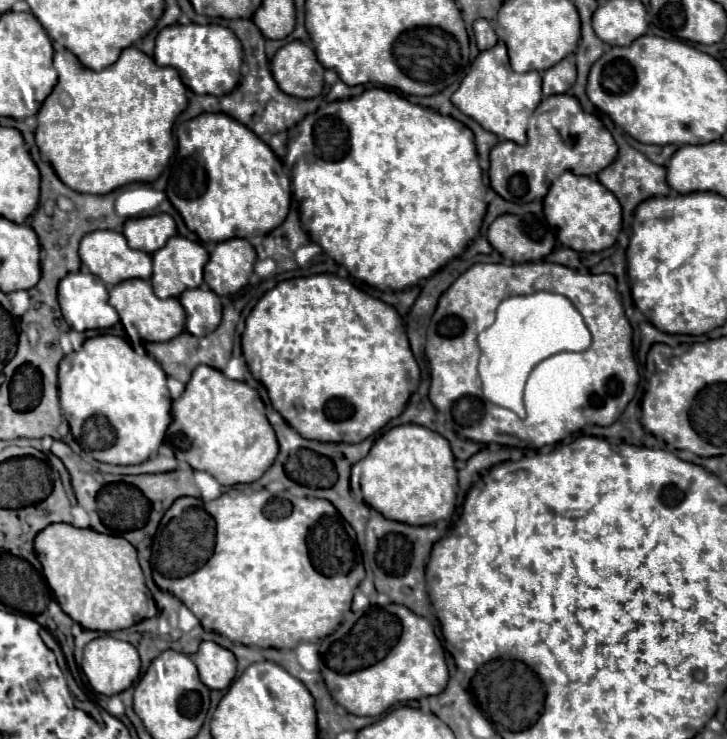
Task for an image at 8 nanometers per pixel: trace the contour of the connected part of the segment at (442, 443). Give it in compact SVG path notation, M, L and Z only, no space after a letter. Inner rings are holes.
M402 424L382 434L374 442L368 456L352 466L350 489L356 493L362 485L366 504L388 520L412 526L450 520L458 492L454 462L456 460L448 440L438 432L418 424Z

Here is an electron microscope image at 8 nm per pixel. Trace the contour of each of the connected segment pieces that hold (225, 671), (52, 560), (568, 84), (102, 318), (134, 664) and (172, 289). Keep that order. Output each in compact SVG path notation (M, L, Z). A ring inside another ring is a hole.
M202 642L196 658L200 680L212 690L224 690L236 676L236 658L230 650L218 646L216 642Z
M50 524L36 536L34 546L58 604L80 626L112 632L155 616L157 608L152 598L146 604L148 589L136 548L126 538L100 534L90 528L82 530L70 524Z
M564 58L562 62L558 62L556 66L552 66L544 72L542 92L544 92L544 96L564 94L574 86L574 82L576 82L576 64L568 58Z
M74 272L68 274L60 286L58 286L58 304L60 310L66 318L66 322L78 330L100 330L100 328L112 328L118 322L118 312L114 312L114 308L108 304L108 288L102 280L98 280L98 276L90 274L90 272Z
M96 638L90 644L86 644L84 648L84 662L82 662L82 670L90 682L90 686L106 696L112 694L120 694L126 688L130 688L134 684L134 680L140 674L140 656L138 650L124 640L116 640L116 638Z
M174 236L164 248L152 254L154 274L152 288L158 298L176 298L186 288L198 288L202 284L204 264L208 252L202 244L184 236Z

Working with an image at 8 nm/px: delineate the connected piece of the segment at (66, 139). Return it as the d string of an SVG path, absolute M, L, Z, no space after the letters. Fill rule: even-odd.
M126 48L122 52L122 56L106 70L90 70L86 68L70 50L58 50L54 54L54 68L58 70L58 84L56 88L53 89L52 94L44 100L40 112L38 112L38 128L36 128L36 146L40 148L40 152L48 158L48 162L52 164L54 172L58 174L58 178L72 190L76 192L86 192L86 194L108 194L116 188L122 188L126 184L132 184L132 182L154 182L162 170L166 168L170 156L173 156L176 151L176 142L173 137L173 128L178 118L178 114L182 110L186 110L188 106L188 98L186 98L186 86L182 84L178 72L171 67L158 66L148 54L144 54L142 50L138 48Z

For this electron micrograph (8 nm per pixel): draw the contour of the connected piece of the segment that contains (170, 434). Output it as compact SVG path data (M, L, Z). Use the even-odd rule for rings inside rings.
M198 366L184 394L172 404L172 422L164 440L178 460L212 474L222 486L258 480L278 456L278 440L266 418L262 398L246 382L226 378L220 370Z

